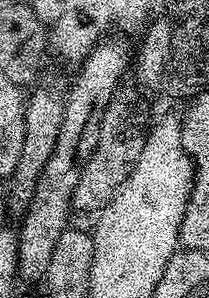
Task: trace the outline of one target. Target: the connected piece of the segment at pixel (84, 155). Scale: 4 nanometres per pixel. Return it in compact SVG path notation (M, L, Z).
M105 38L93 48L92 52L79 65L80 73L72 84L68 96L63 97L64 113L62 126L58 130L58 142L54 146L54 154L42 166L42 174L36 183L34 194L30 198L30 206L25 210L18 224L18 266L19 279L43 281L50 270L50 258L54 254L54 245L58 238L69 228L72 195L78 186L78 178L82 178L86 162L98 146L100 123L104 111L116 97L117 88L121 87L124 71L130 68L130 52L124 40Z

